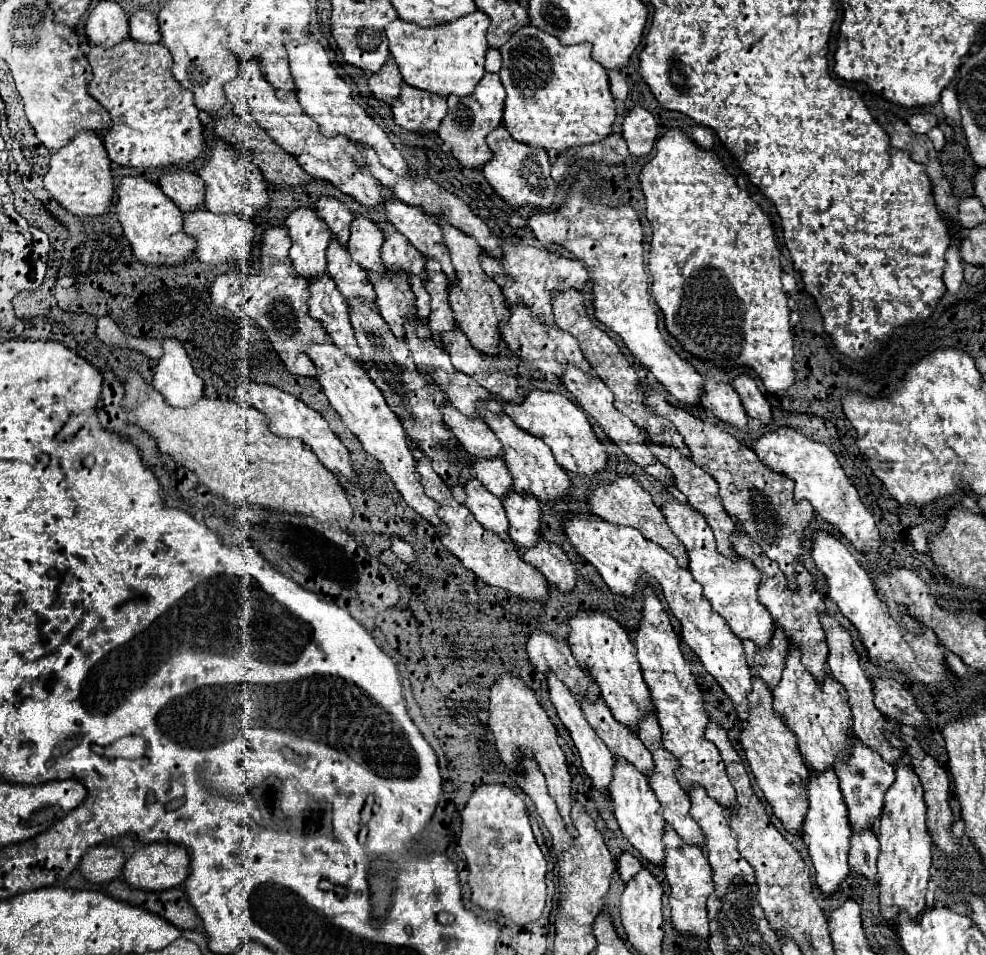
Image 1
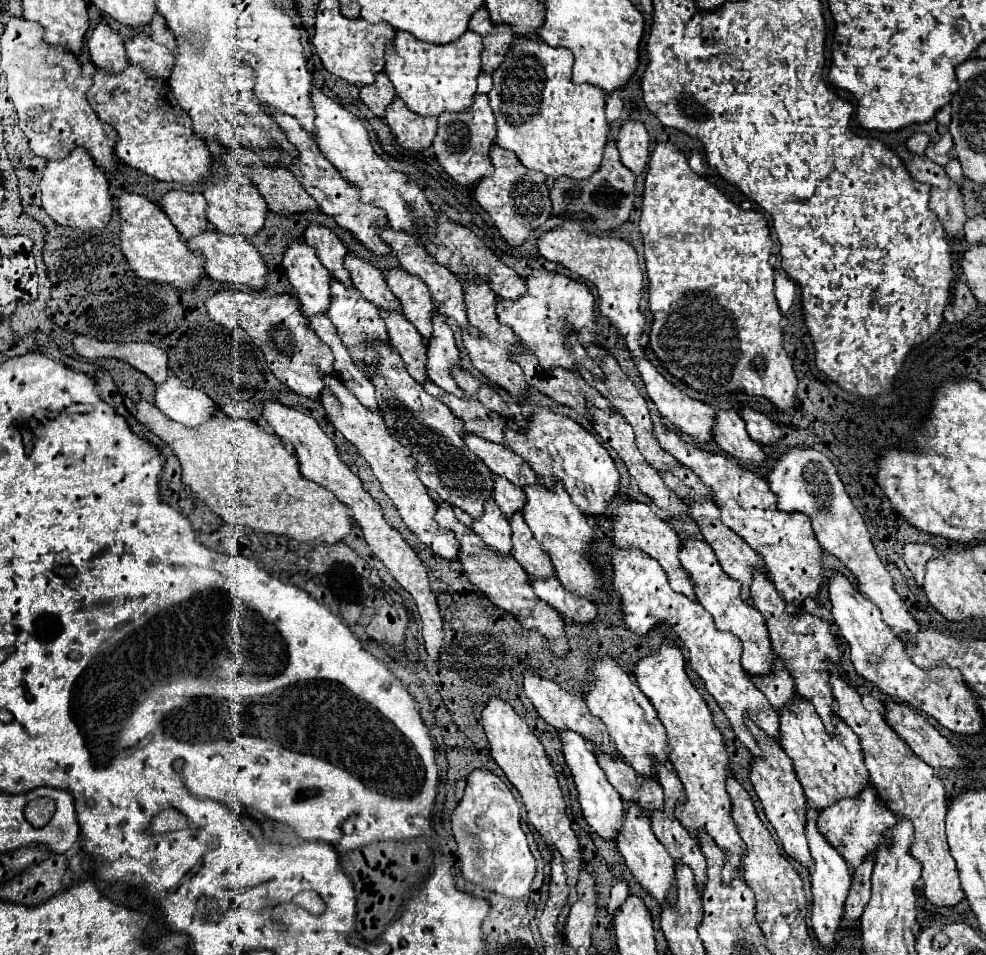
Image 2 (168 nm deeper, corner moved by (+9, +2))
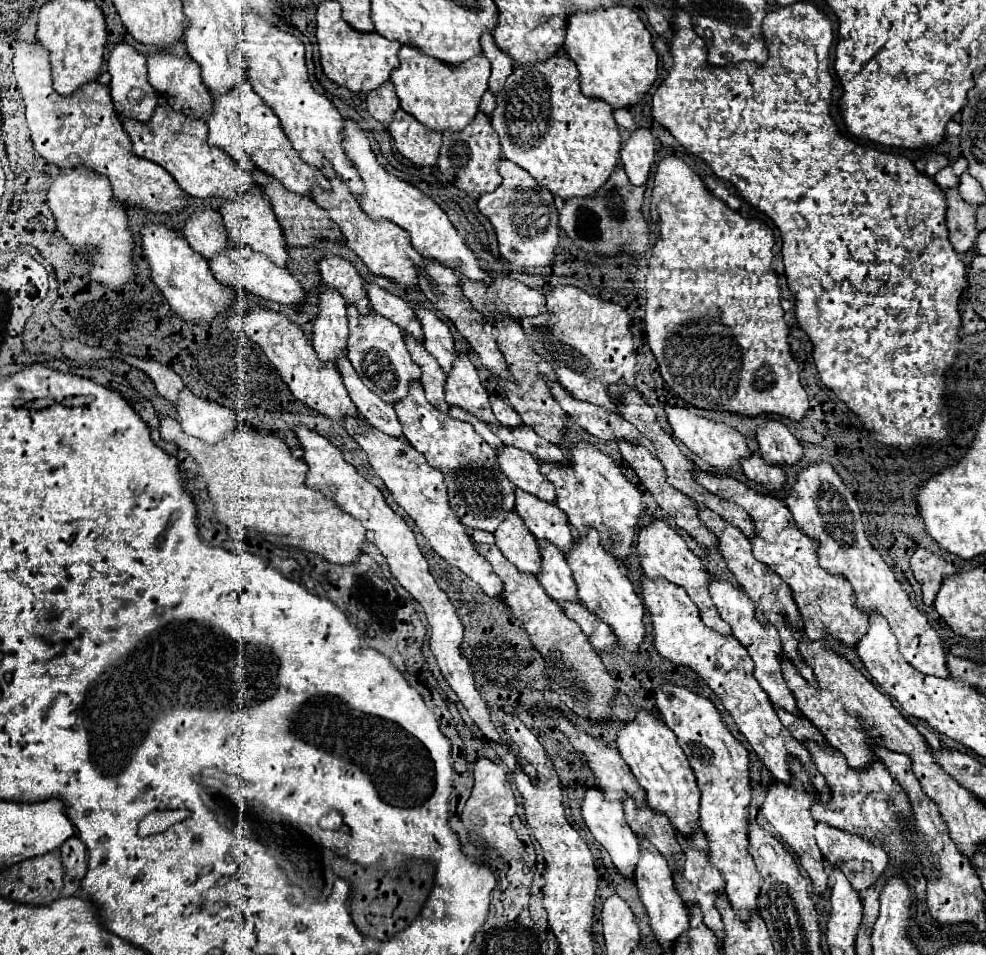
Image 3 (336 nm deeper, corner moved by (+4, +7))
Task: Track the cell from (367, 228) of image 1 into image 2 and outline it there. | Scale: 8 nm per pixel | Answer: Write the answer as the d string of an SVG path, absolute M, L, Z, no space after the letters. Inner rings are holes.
M351 253L345 257L345 269L349 271L349 277L357 291L361 291L361 295L369 299L369 303L373 303L377 309L401 311L397 297L389 291L385 275L379 269Z

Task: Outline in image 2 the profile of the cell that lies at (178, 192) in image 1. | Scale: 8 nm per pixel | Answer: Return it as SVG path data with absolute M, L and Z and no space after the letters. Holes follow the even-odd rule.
M169 191L163 197L161 207L185 241L189 241L191 237L199 235L209 227L209 221L205 215L207 201L201 193Z

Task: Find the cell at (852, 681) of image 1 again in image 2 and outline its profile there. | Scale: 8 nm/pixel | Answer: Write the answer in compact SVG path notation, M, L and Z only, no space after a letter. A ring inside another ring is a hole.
M833 669L831 671L831 687L833 695L837 697L837 715L853 729L853 733L859 737L859 743L865 753L865 765L871 773L871 781L885 801L885 805L893 811L897 819L911 819L915 833L913 843L909 847L909 853L921 863L923 867L923 895L935 905L935 907L953 907L959 901L965 899L965 893L959 883L959 871L955 867L955 859L949 855L949 845L945 837L945 789L939 777L933 775L933 769L923 763L899 737L891 727L885 723L885 719L879 713L869 713L859 693Z

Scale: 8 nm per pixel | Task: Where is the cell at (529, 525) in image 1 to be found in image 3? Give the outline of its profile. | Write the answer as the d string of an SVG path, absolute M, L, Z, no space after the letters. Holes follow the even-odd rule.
M538 540L538 550L542 556L542 564L540 572L536 574L536 580L546 590L546 594L560 604L566 600L578 600L570 566L564 554L552 542L546 540Z

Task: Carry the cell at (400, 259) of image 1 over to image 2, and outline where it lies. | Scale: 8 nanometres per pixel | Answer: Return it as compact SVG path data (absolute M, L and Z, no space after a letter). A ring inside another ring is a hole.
M393 269L387 275L387 285L393 291L393 295L399 299L403 307L403 315L415 325L421 337L429 341L433 331L431 315L435 311L435 305L431 303L431 295L425 283L419 283L415 275L403 269Z

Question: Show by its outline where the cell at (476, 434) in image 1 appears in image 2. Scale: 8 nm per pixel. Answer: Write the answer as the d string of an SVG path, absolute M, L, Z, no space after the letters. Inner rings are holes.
M467 435L465 443L469 445L469 449L473 453L479 455L479 459L499 477L509 479L513 485L517 487L527 487L537 481L537 475L533 473L533 469L509 447L491 443L487 439L475 437L475 435Z

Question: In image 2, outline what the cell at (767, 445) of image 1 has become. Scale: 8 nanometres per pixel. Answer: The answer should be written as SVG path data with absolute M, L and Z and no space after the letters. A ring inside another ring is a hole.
M799 447L789 449L781 459L775 461L775 467L767 475L767 481L771 491L779 499L779 509L785 513L805 513L811 519L813 533L819 545L831 555L835 555L853 573L859 591L867 599L877 603L885 623L893 629L893 633L905 645L915 645L917 643L915 635L919 633L921 625L911 617L907 605L895 593L891 575L885 569L885 565L879 561L871 545L871 537L865 527L865 521L855 509L853 501L849 499L845 485L841 483L833 463L815 449L799 449Z

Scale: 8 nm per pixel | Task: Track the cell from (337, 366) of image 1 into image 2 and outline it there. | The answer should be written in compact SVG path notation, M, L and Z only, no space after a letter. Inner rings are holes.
M335 375L325 377L325 393L321 395L321 405L325 407L327 417L333 423L333 427L337 431L341 431L343 437L349 443L353 443L359 449L359 453L369 461L373 475L379 479L383 491L389 495L389 499L399 509L399 515L405 521L405 525L429 549L433 549L433 553L437 553L439 557L447 559L447 561L457 561L461 545L457 543L457 539L451 531L437 525L437 521L435 521L435 511L437 511L435 503L429 497L429 493L425 491L425 485L421 483L421 479L415 471L417 461L411 459L409 447L403 447L399 441L395 441L391 437L389 429L385 427L383 417L379 413L367 411L361 403L357 403L357 397L353 397L353 393L345 387L345 383Z

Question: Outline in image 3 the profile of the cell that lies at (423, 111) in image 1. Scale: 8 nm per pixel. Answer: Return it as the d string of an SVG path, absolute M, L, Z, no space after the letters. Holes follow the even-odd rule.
M402 108L394 114L394 122L388 126L396 150L418 166L434 166L442 146L442 134L438 130L428 130L414 116Z

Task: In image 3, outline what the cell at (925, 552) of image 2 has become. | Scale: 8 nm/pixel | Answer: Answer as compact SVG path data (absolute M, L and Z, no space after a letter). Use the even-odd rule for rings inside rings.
M916 550L910 558L912 564L912 572L914 578L918 580L918 584L922 586L922 598L926 606L932 606L936 592L940 588L940 582L946 574L954 574L956 568L946 562L942 556L934 554L932 550Z

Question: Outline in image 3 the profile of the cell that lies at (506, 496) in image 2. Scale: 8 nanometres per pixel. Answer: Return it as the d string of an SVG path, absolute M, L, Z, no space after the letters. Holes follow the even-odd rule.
M518 488L514 490L514 496L516 496L514 512L524 520L524 524L538 540L548 540L562 552L570 550L574 534L572 528L568 526L566 514L558 506L544 502L538 496L526 494Z

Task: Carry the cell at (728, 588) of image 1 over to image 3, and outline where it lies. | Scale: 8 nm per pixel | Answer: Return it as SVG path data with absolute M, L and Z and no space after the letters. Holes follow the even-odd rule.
M710 576L710 596L722 616L722 620L726 620L732 628L732 634L740 640L740 644L748 650L750 658L754 660L754 676L756 680L760 682L760 686L766 690L766 694L770 696L772 704L774 706L782 706L786 708L788 712L794 712L794 714L800 714L800 710L796 708L796 698L794 694L790 692L790 688L786 686L786 680L782 676L782 670L780 670L780 654L782 654L782 644L780 644L780 636L778 636L778 630L772 626L772 624L766 624L766 622L760 622L756 620L754 612L754 602L750 600L750 596L740 588L740 586L734 586L732 582L726 582L722 578L714 578Z

